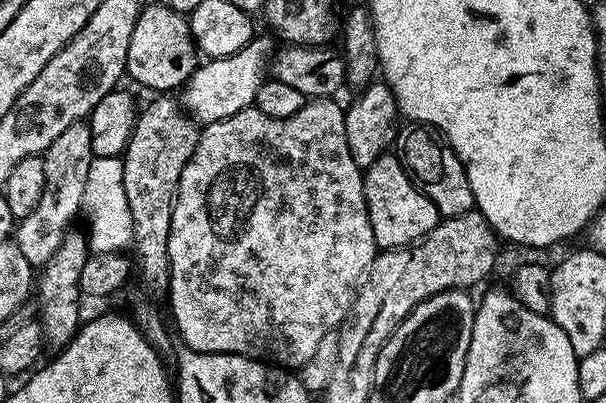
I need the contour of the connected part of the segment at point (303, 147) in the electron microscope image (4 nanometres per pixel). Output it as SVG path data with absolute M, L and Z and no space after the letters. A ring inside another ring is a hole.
M334 97L310 99L302 106L300 113L292 113L292 117L284 117L283 119L268 117L256 109L247 109L227 119L221 119L215 123L207 123L201 128L196 149L192 153L192 157L188 161L188 165L178 182L178 196L174 198L174 208L172 209L172 229L168 233L168 257L170 258L170 286L168 294L170 294L170 311L174 314L174 321L172 319L172 323L176 331L176 326L178 326L178 331L182 334L183 341L186 342L183 344L189 350L203 351L204 353L213 353L214 355L243 355L249 359L260 359L263 363L277 365L283 369L301 369L316 353L316 348L324 338L324 333L341 328L342 322L349 315L350 306L354 304L354 298L358 295L358 288L361 287L362 280L366 278L366 274L370 271L372 261L375 255L379 254L380 248L377 241L374 240L372 225L370 224L370 214L366 208L364 185L362 184L364 171L356 165L349 152L348 139L345 136L346 112L343 104L338 104L338 101Z

